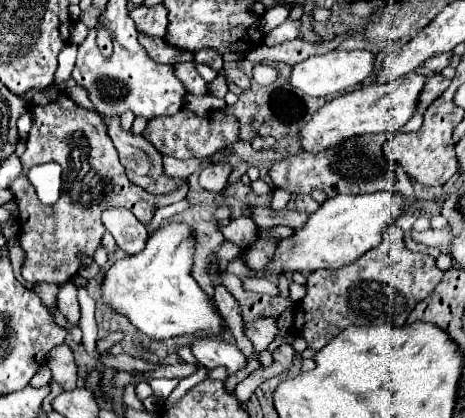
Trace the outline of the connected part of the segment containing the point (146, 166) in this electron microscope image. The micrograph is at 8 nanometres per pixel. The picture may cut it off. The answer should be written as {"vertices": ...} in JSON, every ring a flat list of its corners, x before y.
{"vertices":[[102,116,108,136,120,152,120,162,126,168,128,178,148,192,170,192,176,188,176,180,164,176,162,154,142,136,120,126,120,118]]}

